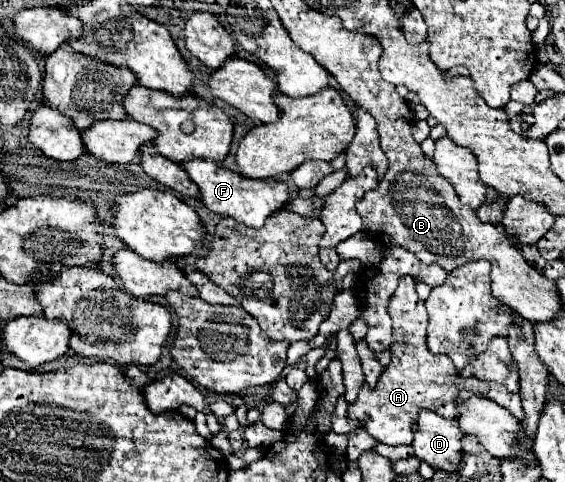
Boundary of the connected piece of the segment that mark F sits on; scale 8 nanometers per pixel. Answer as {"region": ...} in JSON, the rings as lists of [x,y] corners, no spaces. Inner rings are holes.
{"region":[[[192,159],[192,161],[182,163],[182,167],[188,171],[192,181],[198,185],[200,199],[212,213],[234,217],[238,223],[244,223],[246,227],[254,227],[254,229],[262,227],[266,217],[274,215],[274,211],[284,209],[284,205],[290,201],[290,191],[284,181],[248,179],[208,159]]]}

